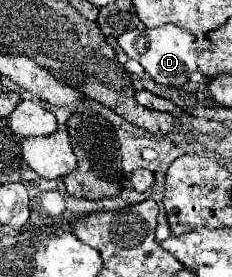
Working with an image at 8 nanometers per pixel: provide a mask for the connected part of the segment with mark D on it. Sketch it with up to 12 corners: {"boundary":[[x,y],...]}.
{"boundary":[[179,26],[117,38],[159,84],[183,86],[199,70],[199,42]]}

